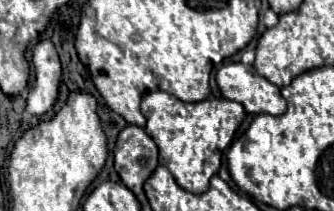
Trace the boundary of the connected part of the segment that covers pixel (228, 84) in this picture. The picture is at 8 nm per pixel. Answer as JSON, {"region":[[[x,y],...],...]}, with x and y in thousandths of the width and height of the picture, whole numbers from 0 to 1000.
{"region":[[[689,294],[647,341],[647,389],[671,464],[707,474],[749,540],[838,550],[856,531],[856,474],[838,417],[784,370],[749,303]]]}

